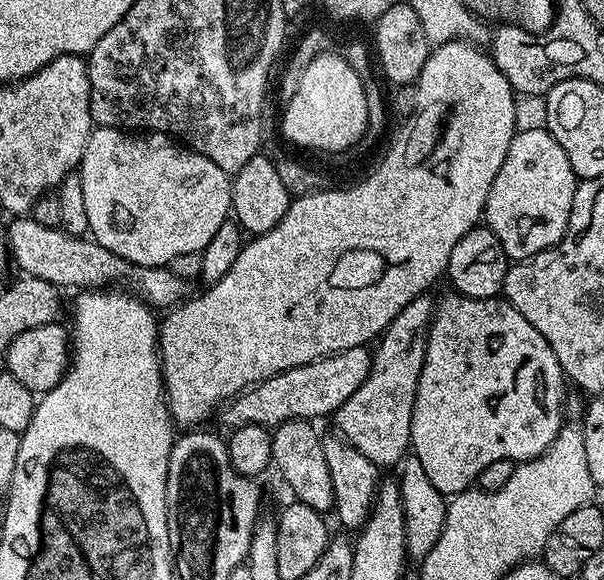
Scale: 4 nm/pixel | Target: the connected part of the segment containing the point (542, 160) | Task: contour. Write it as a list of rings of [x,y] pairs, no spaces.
[[[519,128],[515,132],[508,155],[492,179],[484,210],[485,224],[500,239],[500,247],[511,262],[528,261],[565,235],[578,183],[564,147],[556,143],[549,129]]]

